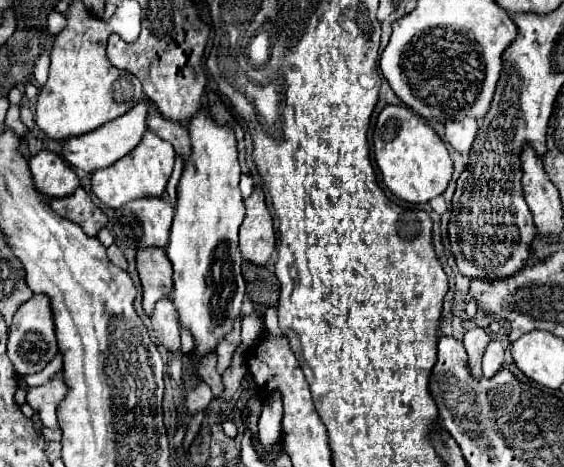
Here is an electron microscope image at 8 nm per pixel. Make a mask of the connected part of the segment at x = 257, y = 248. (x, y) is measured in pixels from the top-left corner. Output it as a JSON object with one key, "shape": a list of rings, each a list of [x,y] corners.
{"shape":[[[261,187],[255,189],[249,199],[245,199],[245,207],[247,215],[241,223],[241,233],[239,233],[241,255],[245,261],[253,265],[263,265],[269,261],[275,249],[275,231]]]}

